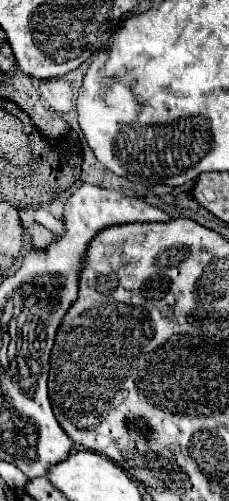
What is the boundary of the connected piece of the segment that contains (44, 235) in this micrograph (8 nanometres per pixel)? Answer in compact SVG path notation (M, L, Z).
M25 224L25 232L33 238L33 246L37 250L41 250L41 248L45 248L45 246L49 246L53 242L53 232L43 228L41 224L33 224L33 226Z

